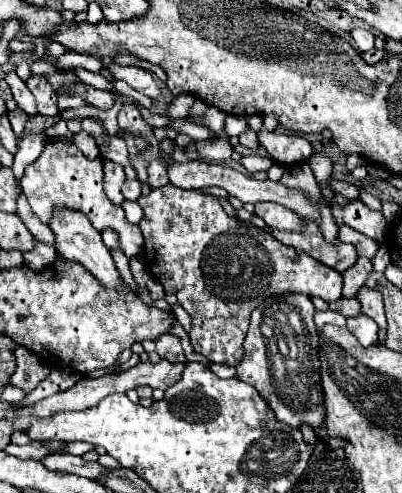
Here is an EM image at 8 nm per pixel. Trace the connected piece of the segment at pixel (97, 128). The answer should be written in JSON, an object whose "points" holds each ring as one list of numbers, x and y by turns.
{"points":[[93,118,81,119,81,127,84,131,91,133,95,137,96,143,100,146,105,142,102,126]]}

